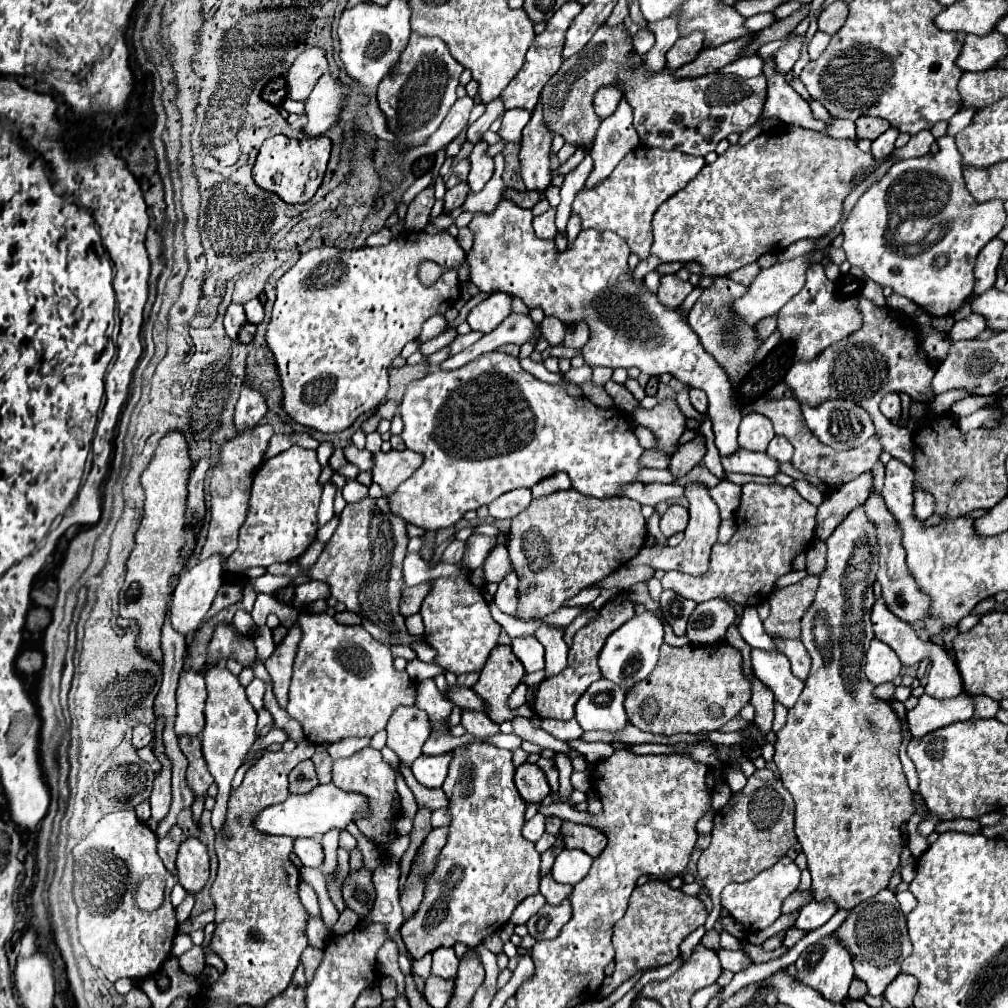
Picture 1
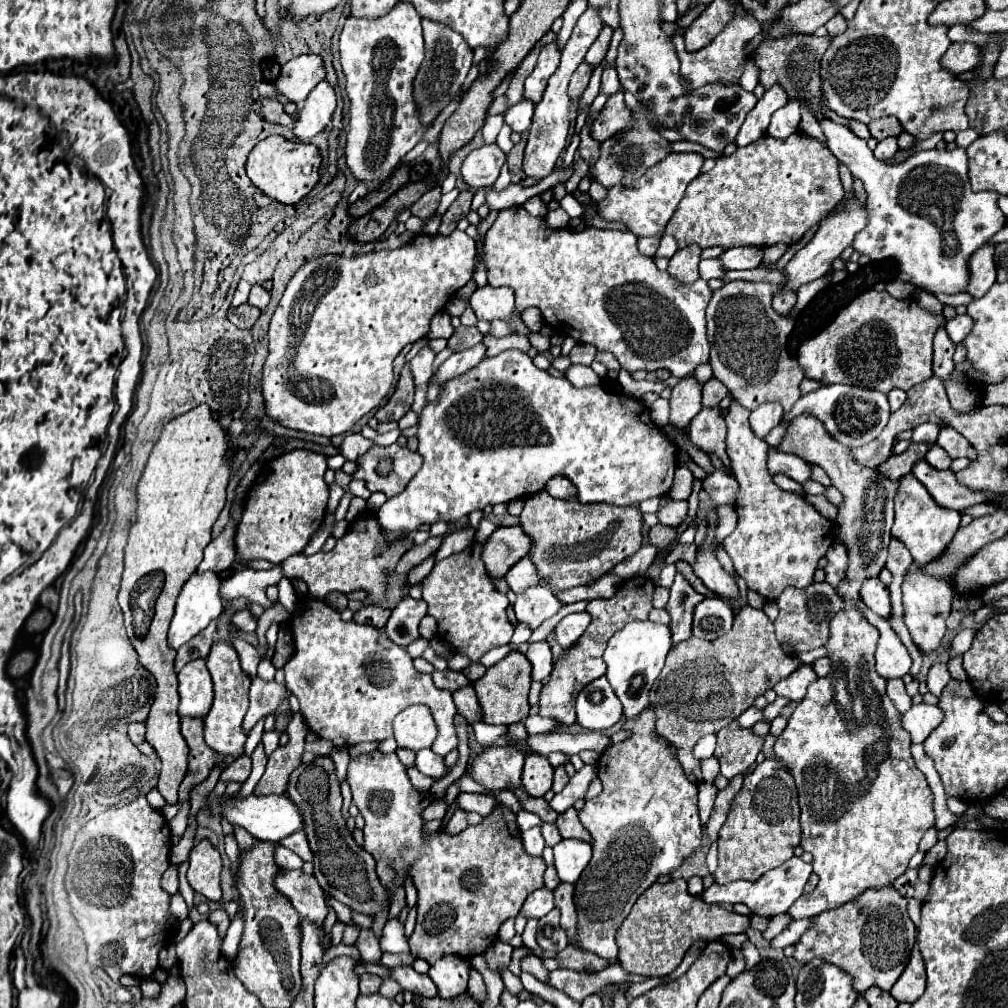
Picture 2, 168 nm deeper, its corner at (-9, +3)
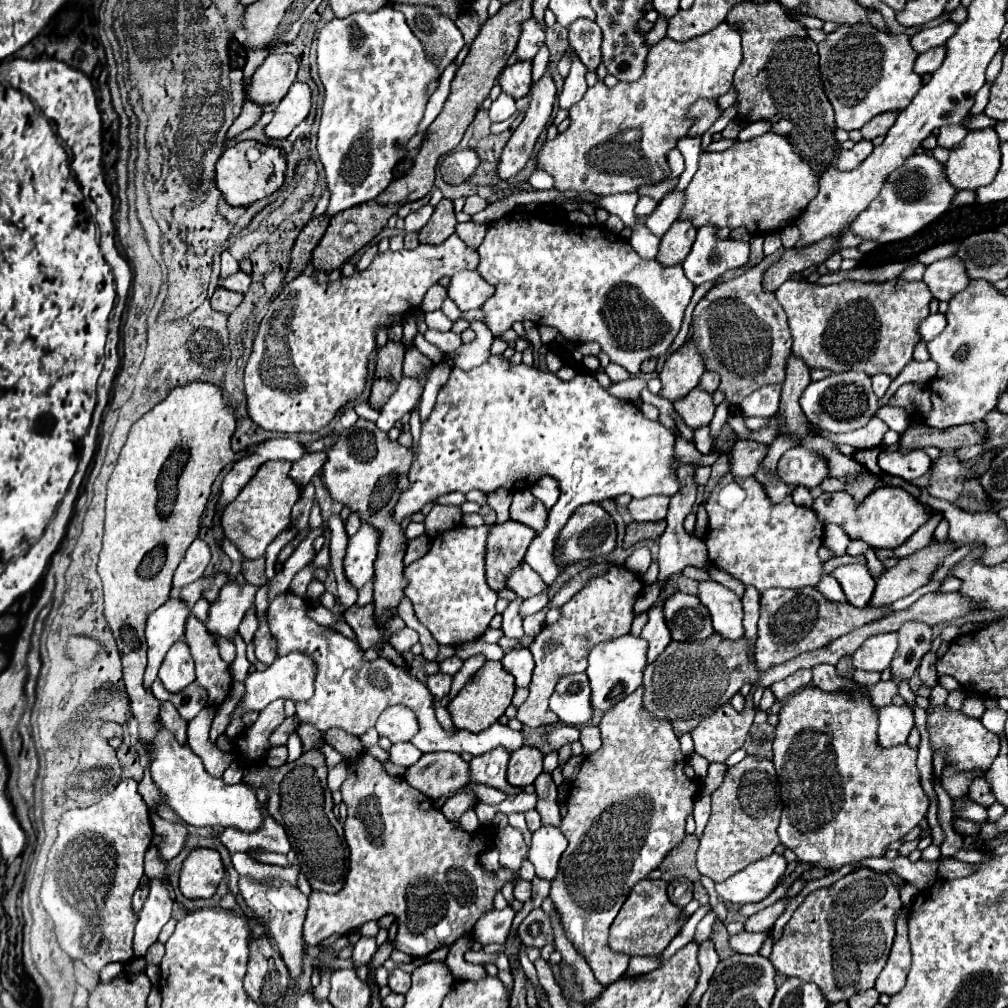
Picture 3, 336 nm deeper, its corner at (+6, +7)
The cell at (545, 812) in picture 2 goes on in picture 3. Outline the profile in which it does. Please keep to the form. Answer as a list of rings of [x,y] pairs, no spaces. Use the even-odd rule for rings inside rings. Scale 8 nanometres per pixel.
[[[498,746],[490,752],[486,752],[484,756],[476,756],[470,760],[470,776],[472,782],[476,784],[486,784],[486,786],[494,786],[506,794],[518,794],[522,792],[520,788],[514,788],[506,782],[506,766],[508,766],[508,750]]]

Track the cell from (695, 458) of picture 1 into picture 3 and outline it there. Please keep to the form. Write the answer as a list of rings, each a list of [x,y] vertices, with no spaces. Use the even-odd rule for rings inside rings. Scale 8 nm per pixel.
[[[696,386],[688,396],[684,396],[684,400],[674,402],[674,410],[684,418],[684,422],[692,430],[696,430],[710,424],[716,406],[712,402],[712,394]]]

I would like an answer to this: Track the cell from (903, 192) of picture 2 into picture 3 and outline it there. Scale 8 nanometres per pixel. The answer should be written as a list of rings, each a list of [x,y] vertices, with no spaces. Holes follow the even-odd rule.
[[[910,156],[902,168],[890,174],[884,188],[880,190],[880,196],[864,212],[858,214],[850,230],[862,236],[862,240],[876,240],[880,244],[910,238],[930,222],[938,220],[944,212],[948,212],[952,208],[954,194],[956,190],[946,180],[944,166],[934,156]]]

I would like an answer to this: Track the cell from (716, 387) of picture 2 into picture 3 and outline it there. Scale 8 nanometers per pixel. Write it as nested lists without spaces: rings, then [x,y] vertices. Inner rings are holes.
[[[704,372],[700,380],[700,388],[704,388],[706,392],[716,392],[718,384],[720,384],[720,378],[716,376],[716,372]]]

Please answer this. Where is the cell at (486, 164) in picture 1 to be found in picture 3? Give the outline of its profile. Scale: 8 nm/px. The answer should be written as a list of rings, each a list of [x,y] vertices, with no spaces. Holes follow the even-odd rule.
[[[474,150],[450,152],[448,156],[442,158],[442,164],[440,164],[442,180],[446,184],[462,184],[468,176],[474,174],[478,164],[480,164],[480,158]]]

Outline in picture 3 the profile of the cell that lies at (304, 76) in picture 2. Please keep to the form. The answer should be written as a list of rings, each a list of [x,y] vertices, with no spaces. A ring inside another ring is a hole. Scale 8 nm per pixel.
[[[270,54],[246,84],[246,100],[254,104],[278,104],[296,80],[298,62],[292,54]]]

